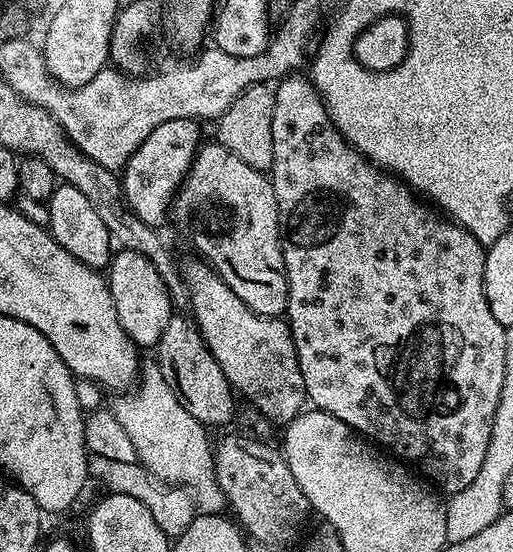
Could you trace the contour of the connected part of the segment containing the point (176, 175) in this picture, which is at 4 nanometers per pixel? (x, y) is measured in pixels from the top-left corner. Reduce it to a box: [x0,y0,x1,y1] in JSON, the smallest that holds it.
[120,119,203,227]

